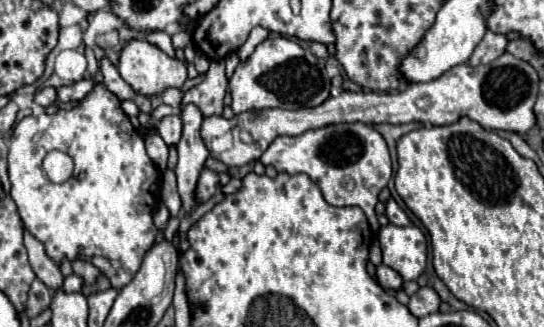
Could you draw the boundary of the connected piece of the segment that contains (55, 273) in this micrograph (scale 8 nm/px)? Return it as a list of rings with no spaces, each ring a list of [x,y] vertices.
[[[25,232],[25,248],[29,252],[29,264],[35,272],[35,276],[49,288],[49,290],[59,290],[63,286],[63,274],[59,266],[47,258],[41,242],[37,242],[29,232]]]

